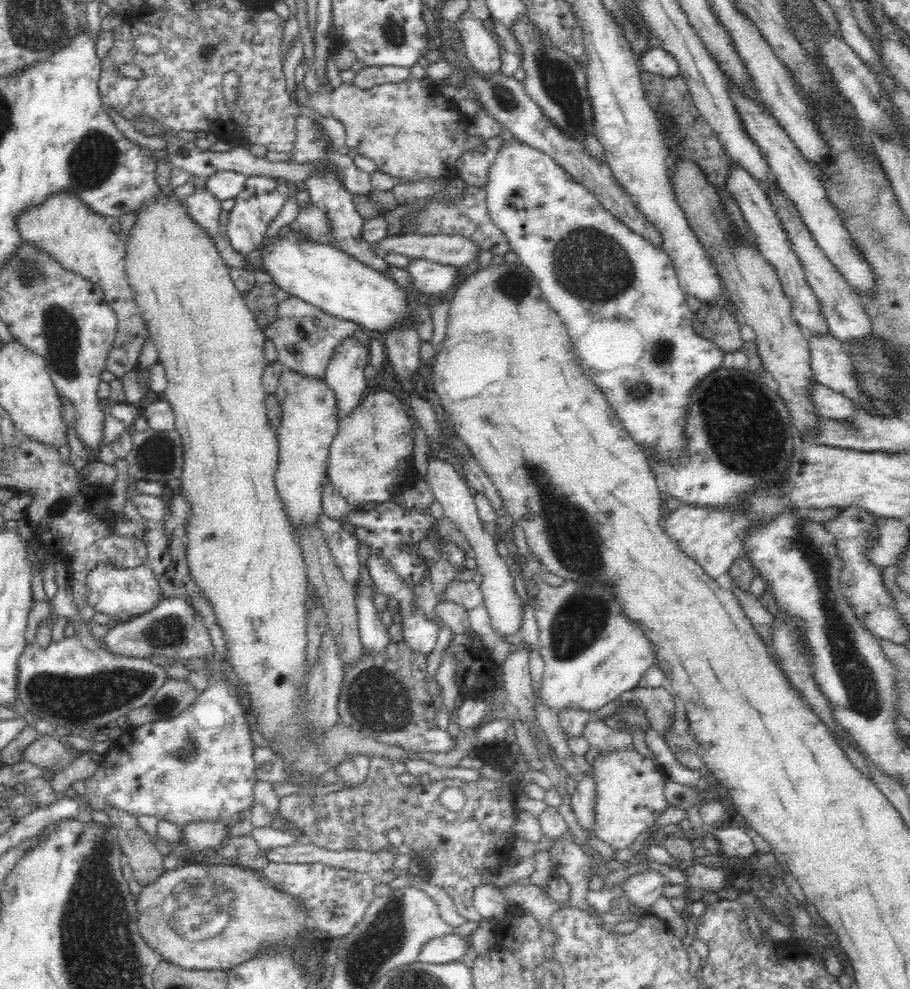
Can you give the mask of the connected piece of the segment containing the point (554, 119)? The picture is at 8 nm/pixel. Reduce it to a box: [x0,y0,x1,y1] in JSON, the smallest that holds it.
[509,16,595,143]

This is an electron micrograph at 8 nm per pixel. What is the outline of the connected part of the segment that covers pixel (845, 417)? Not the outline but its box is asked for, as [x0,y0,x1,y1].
[812,381,858,422]

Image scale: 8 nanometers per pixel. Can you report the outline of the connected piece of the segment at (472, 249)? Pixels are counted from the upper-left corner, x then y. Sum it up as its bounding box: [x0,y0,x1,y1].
[371,232,479,267]

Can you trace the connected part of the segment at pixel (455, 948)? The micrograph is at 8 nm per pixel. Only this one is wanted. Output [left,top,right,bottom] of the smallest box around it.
[418,934,466,965]

